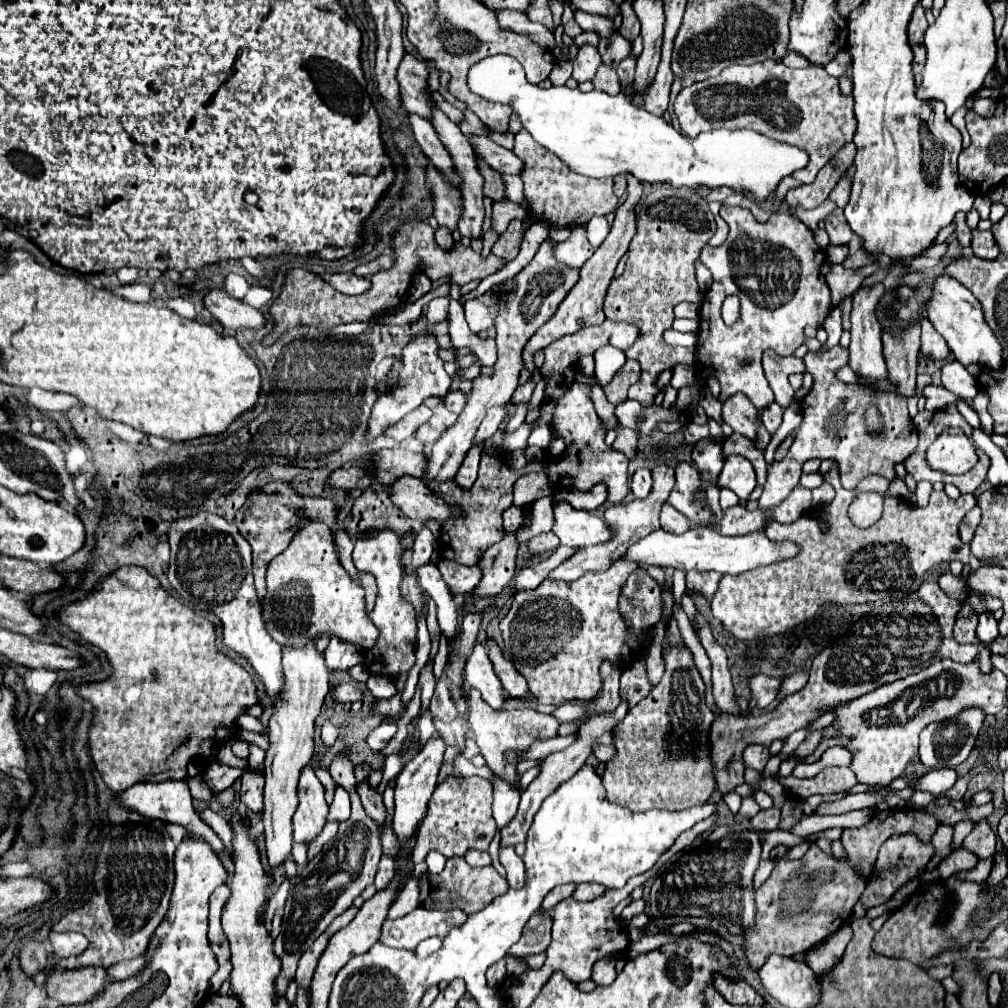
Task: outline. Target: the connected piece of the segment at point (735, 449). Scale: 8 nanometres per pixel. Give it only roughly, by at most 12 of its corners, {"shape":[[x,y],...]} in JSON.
{"shape":[[732,434],[726,456],[740,454],[756,470],[758,484],[766,480],[766,460],[754,440]]}

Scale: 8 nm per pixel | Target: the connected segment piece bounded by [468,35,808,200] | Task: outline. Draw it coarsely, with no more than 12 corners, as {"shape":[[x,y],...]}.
{"shape":[[488,56],[468,88],[588,178],[772,196],[806,152],[758,132],[690,140],[618,96],[530,84]]}

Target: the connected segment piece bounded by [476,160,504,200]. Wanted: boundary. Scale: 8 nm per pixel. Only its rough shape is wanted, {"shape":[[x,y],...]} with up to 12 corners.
{"shape":[[476,160],[484,178],[484,196],[504,198],[502,178],[484,160]]}

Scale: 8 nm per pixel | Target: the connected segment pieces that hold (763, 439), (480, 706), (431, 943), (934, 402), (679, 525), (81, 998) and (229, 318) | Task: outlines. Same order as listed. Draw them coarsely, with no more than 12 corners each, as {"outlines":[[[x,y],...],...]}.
{"outlines":[[[758,410],[758,448],[764,452],[772,436],[762,424],[762,412]],[[470,688],[466,720],[486,766],[516,782],[506,750],[554,738],[560,722],[534,710],[494,710]],[[428,938],[416,946],[418,958],[434,954],[440,946],[440,938]],[[926,386],[926,409],[930,412],[954,406],[958,396],[942,386]],[[668,502],[660,510],[660,528],[682,534],[690,522]],[[100,966],[52,970],[48,998],[84,1004],[106,988]],[[208,290],[204,308],[224,330],[262,328],[264,314],[222,290]]]}

